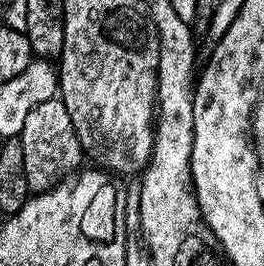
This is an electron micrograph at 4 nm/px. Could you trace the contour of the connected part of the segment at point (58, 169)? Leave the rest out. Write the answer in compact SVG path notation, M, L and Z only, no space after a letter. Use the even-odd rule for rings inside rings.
M55 97L44 101L44 105L36 105L24 121L20 138L24 145L24 177L28 177L31 192L48 191L83 166L82 146L76 137L72 117L68 117L68 109L61 98Z

